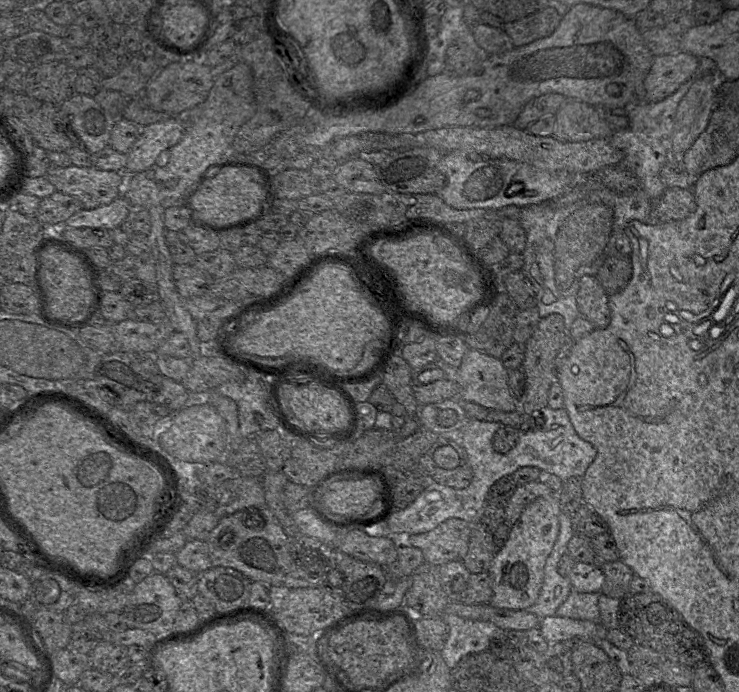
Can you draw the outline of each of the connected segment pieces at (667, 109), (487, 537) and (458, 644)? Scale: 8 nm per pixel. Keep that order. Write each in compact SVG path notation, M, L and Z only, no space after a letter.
M708 57L699 58L699 67L694 76L673 94L658 102L641 102L627 109L629 126L615 130L609 141L624 153L620 164L638 178L639 186L635 190L620 194L603 188L590 192L568 206L551 206L543 202L520 207L517 220L526 233L521 270L533 286L541 318L559 314L569 331L580 316L577 293L581 277L596 276L607 255L616 250L616 238L630 221L659 223L650 217L651 201L661 196L667 188L660 178L660 169L670 162L670 138L675 114L679 102L694 81L708 74L718 74L716 63Z
M482 523L472 524L468 551L462 562L472 574L488 572L498 550L493 532Z
M450 613L442 617L449 626L449 636L440 655L449 669L468 654L487 651L495 636L507 632L490 621L471 620Z

